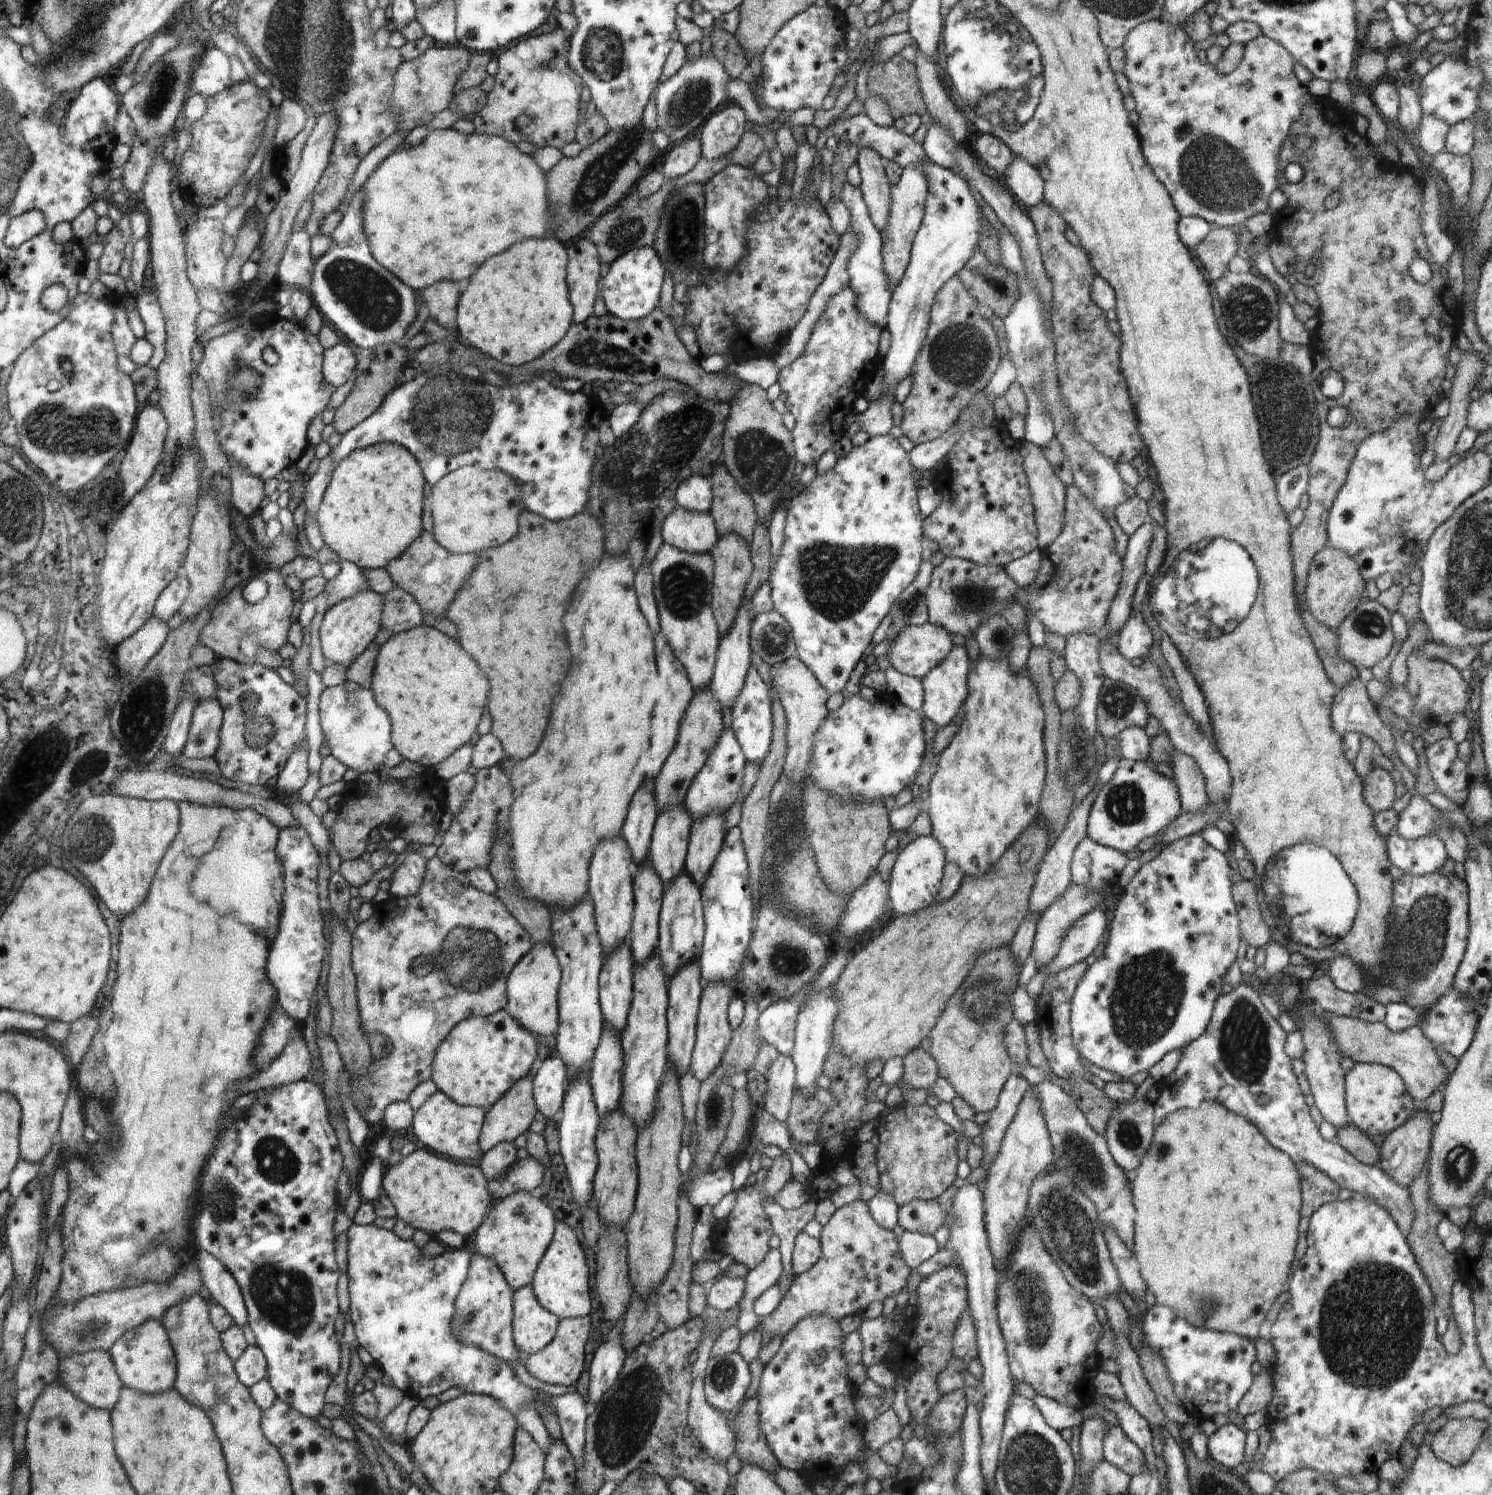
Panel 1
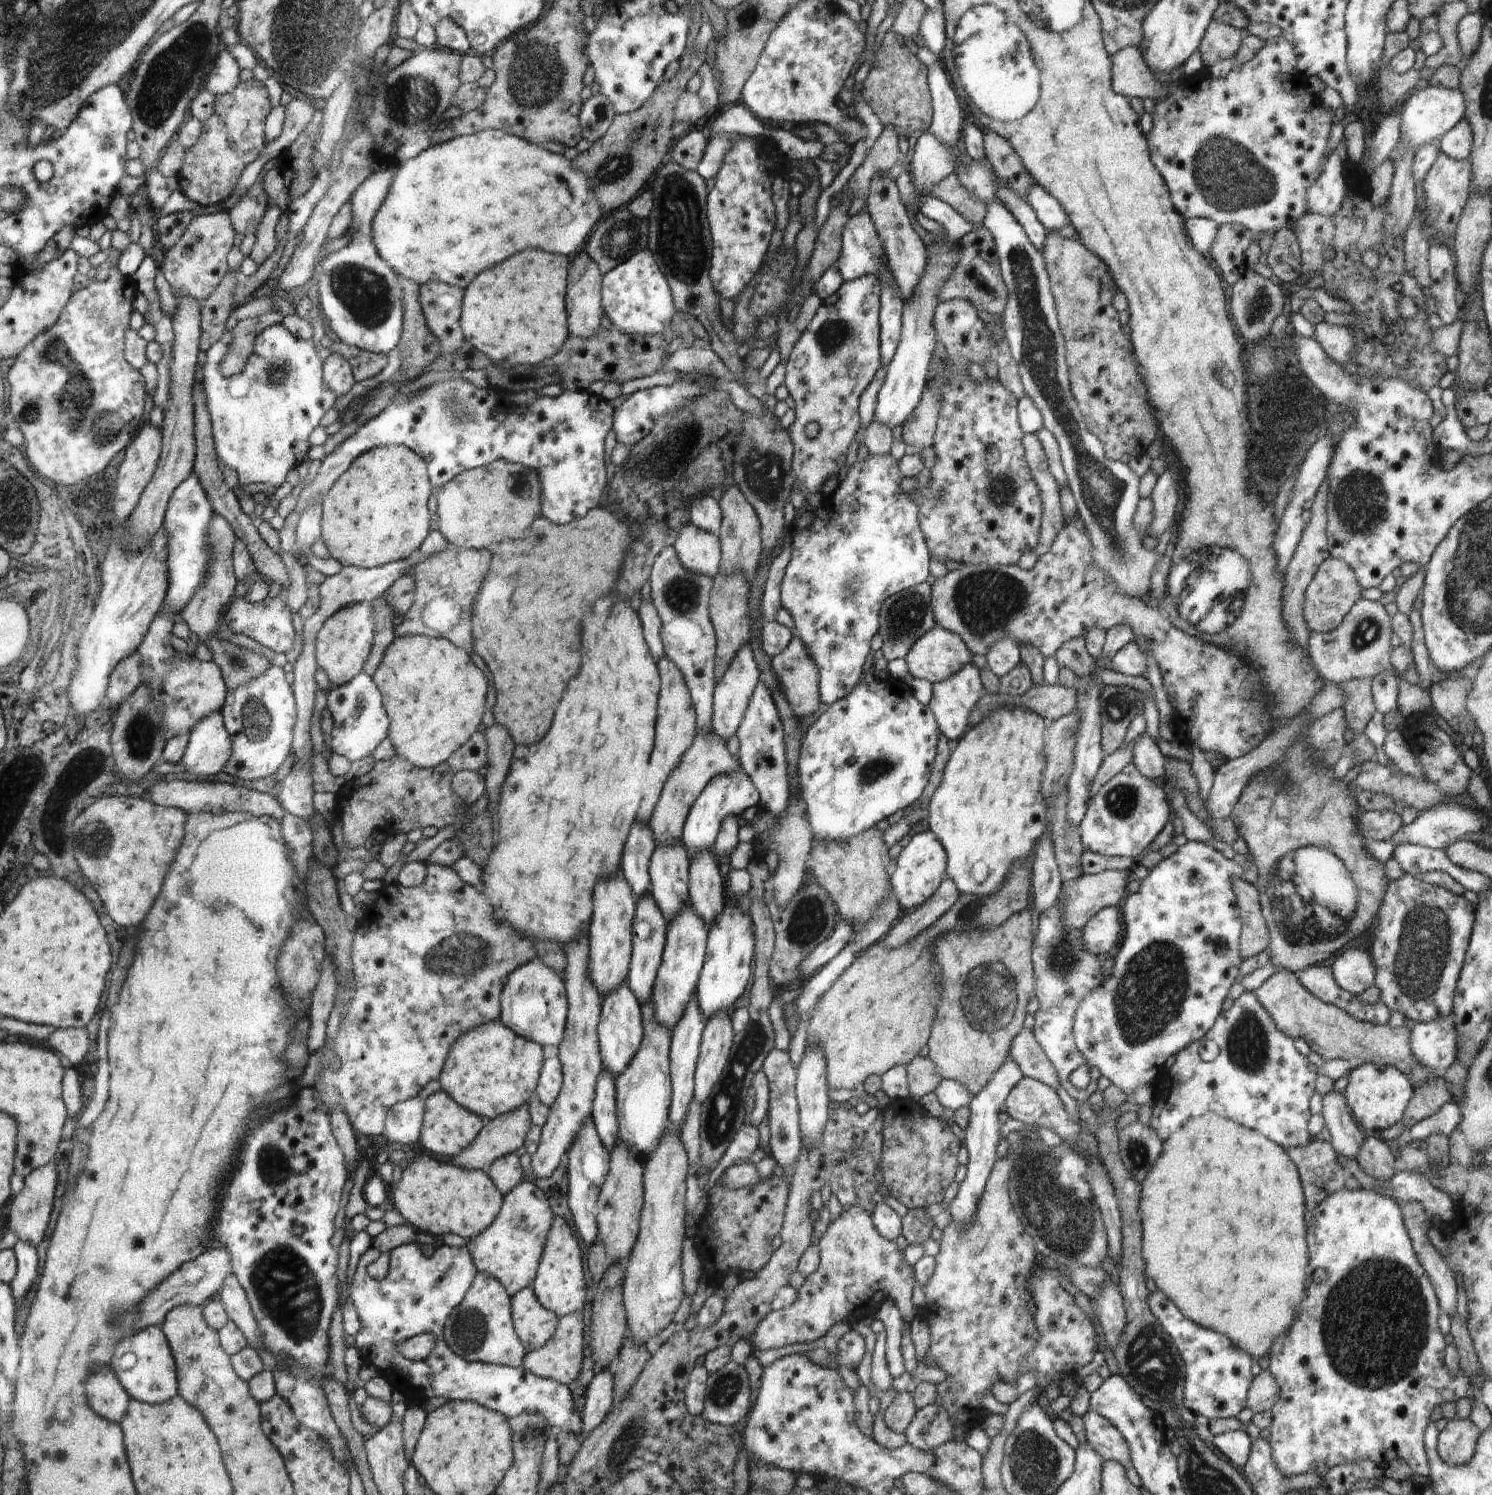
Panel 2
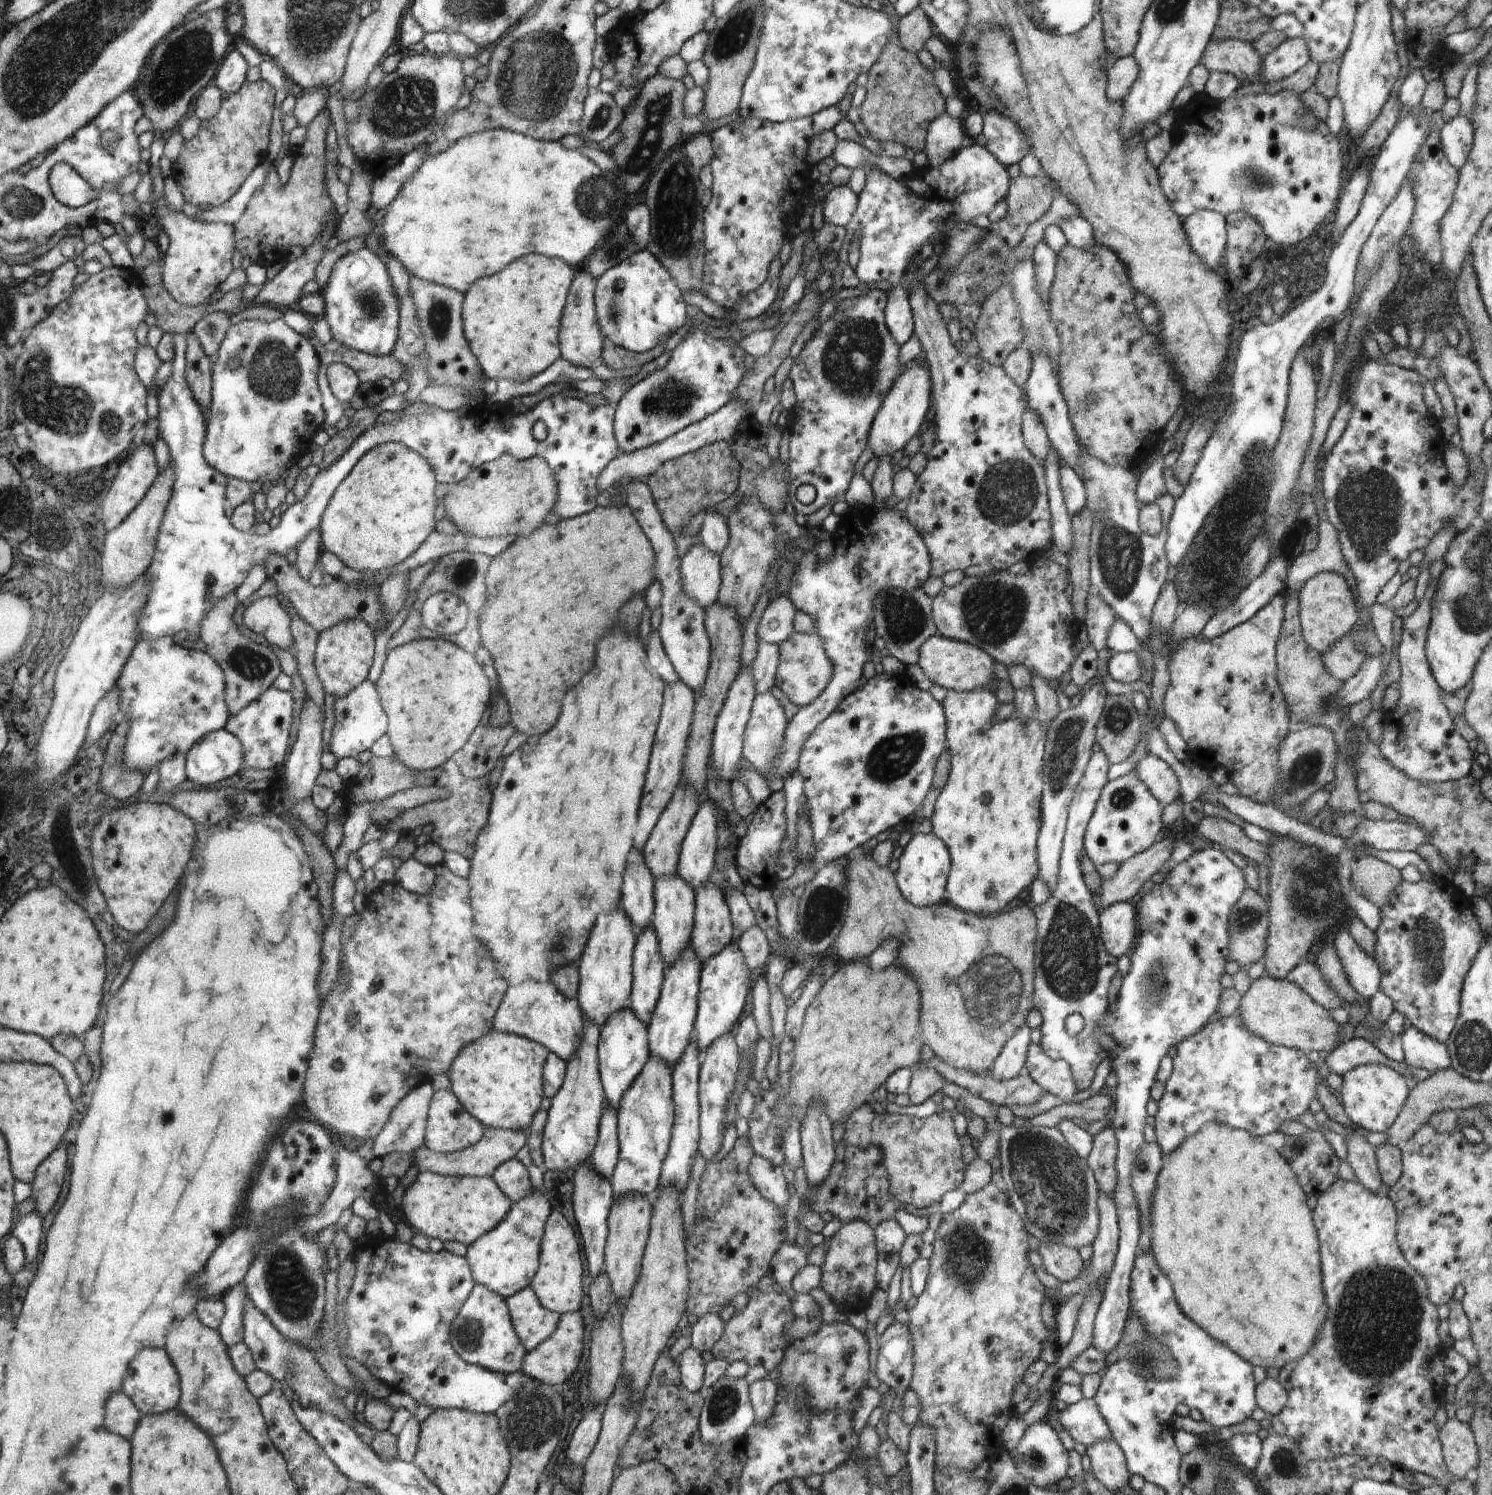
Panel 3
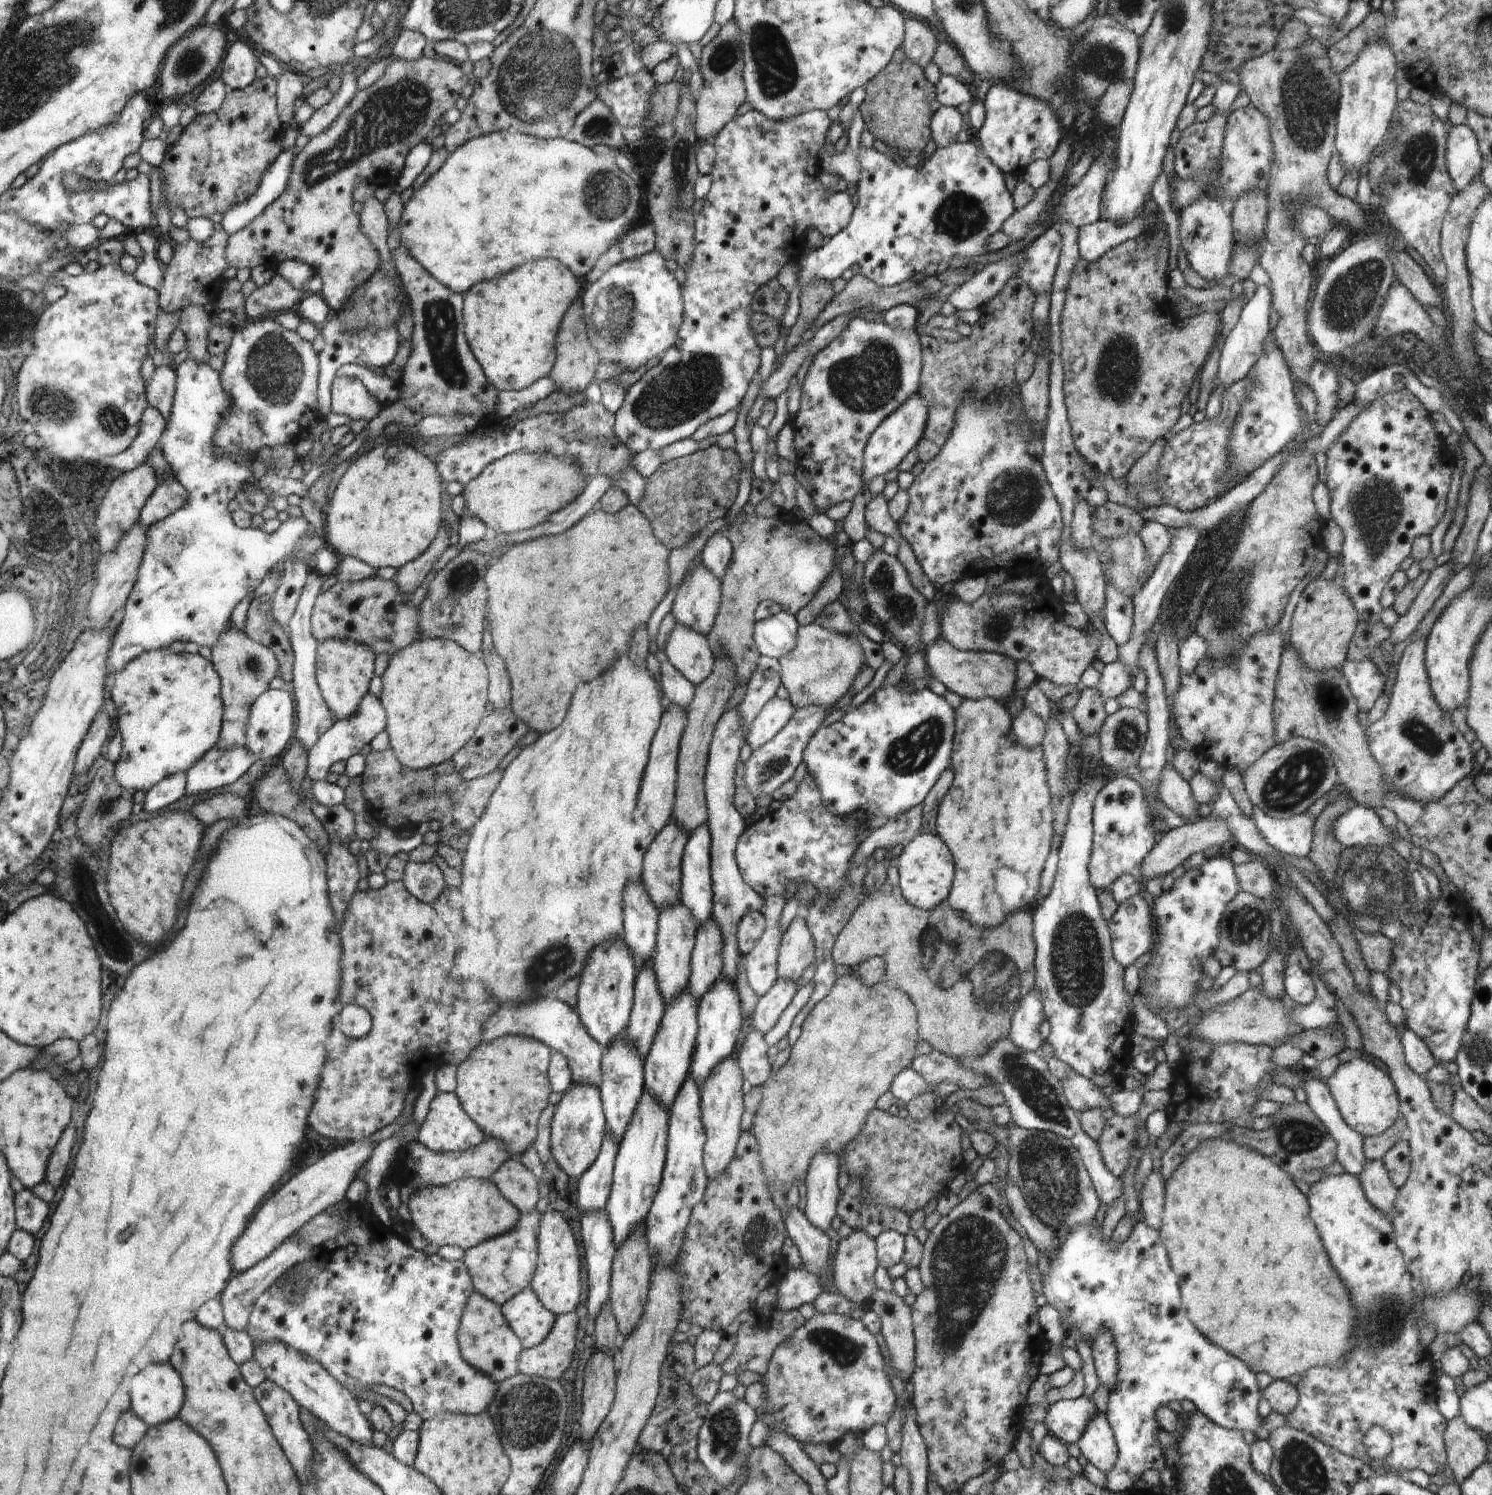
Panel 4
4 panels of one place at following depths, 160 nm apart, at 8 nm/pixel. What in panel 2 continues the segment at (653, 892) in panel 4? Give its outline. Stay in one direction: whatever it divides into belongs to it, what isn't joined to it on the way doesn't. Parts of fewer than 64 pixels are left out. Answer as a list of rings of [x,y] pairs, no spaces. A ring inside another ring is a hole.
[[[698,726],[692,744],[666,778],[658,802],[652,811],[649,827],[657,842],[656,846],[680,842],[690,807],[698,798],[700,792],[704,790],[706,784],[722,772],[731,773],[738,770],[738,760],[726,750],[726,743],[721,736],[716,734],[713,728],[707,733],[700,733]]]

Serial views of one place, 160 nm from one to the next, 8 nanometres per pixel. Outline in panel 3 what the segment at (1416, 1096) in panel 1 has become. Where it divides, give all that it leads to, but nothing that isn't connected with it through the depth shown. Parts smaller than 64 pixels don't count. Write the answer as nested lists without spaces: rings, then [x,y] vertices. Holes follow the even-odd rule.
[[[1266,974],[1259,979],[1251,979],[1238,1012],[1245,1027],[1254,1035],[1261,1036],[1270,1044],[1295,1048],[1306,1054],[1317,1050],[1325,1055],[1343,1040],[1339,1033],[1341,1026],[1331,1017],[1330,1011],[1316,1004],[1308,993],[1286,979],[1275,979]]]

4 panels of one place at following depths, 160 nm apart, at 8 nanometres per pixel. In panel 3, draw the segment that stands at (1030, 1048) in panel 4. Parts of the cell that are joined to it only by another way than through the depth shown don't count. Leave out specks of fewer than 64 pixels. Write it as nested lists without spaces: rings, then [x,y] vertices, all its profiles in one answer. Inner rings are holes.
[[[1024,1025],[1015,1032],[1011,1039],[1007,1040],[1006,1046],[990,1070],[991,1076],[996,1080],[1003,1081],[1022,1074],[1030,1043],[1031,1028]]]

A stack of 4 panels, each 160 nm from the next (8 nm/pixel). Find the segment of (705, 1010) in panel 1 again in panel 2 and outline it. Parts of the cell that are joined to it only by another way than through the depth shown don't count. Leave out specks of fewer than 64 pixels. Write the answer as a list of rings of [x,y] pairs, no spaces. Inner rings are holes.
[[[727,1012],[706,1019],[694,1075],[693,1098],[700,1106],[710,1096],[730,1054],[735,1031],[732,1025]]]

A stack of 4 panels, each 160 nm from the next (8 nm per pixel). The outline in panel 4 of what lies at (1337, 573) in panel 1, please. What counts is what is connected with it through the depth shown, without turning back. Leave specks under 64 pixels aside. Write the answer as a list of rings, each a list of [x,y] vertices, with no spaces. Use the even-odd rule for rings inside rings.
[[[1316,577],[1304,588],[1293,613],[1287,641],[1313,671],[1335,668],[1347,658],[1349,642],[1359,620],[1352,599],[1334,579]]]

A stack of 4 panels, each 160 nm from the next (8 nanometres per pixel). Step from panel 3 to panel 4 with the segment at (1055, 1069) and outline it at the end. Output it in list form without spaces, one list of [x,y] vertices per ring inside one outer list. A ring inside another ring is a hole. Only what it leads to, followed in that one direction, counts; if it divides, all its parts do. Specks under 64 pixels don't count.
[[[1070,1069],[1069,1073],[1059,1081],[1067,1098],[1067,1103],[1077,1113],[1096,1107],[1108,1109],[1111,1112],[1109,1097],[1102,1096],[1099,1087],[1078,1074],[1074,1069]]]

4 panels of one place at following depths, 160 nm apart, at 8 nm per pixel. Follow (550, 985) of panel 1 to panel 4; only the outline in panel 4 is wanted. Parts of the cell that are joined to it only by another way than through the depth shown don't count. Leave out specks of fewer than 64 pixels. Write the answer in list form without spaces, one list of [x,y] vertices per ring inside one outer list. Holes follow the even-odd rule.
[[[539,996],[524,1004],[506,1004],[500,1006],[500,1012],[487,1020],[483,1030],[482,1041],[491,1042],[503,1035],[520,1035],[532,1037],[549,1044],[549,1047],[560,1051],[566,1058],[571,1070],[571,1077],[576,1083],[590,1083],[598,1088],[603,1080],[602,1058],[603,1046],[591,1036],[579,1019],[579,1013],[558,1000],[556,996]]]

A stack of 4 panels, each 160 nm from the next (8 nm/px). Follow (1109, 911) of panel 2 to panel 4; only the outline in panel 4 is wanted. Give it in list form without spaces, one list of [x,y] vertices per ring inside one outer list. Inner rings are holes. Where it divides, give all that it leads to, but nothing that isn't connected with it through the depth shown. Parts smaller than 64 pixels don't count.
[[[1139,892],[1117,905],[1110,920],[1115,959],[1130,966],[1152,948],[1152,912]]]

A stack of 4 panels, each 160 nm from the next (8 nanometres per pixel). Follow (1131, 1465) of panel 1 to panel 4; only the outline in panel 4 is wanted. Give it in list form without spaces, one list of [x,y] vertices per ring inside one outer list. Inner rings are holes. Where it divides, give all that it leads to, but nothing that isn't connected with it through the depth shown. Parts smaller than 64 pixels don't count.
[[[1082,1395],[1077,1399],[1062,1399],[1048,1407],[1045,1419],[1048,1432],[1059,1436],[1065,1443],[1079,1442],[1084,1431],[1097,1414],[1097,1408],[1091,1397]]]

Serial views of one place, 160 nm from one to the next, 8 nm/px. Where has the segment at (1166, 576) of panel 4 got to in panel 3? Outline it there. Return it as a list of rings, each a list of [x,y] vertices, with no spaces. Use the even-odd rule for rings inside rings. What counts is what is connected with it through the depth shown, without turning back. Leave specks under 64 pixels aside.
[[[1424,109],[1421,115],[1416,116],[1414,113],[1408,112],[1402,120],[1396,123],[1396,126],[1388,134],[1386,140],[1381,144],[1378,155],[1372,160],[1370,182],[1368,190],[1361,202],[1356,218],[1345,228],[1341,239],[1335,244],[1334,248],[1328,248],[1328,262],[1326,280],[1322,286],[1314,293],[1310,293],[1309,297],[1300,297],[1298,302],[1292,307],[1288,314],[1282,320],[1274,320],[1270,324],[1258,324],[1250,330],[1243,330],[1239,336],[1240,344],[1238,344],[1238,354],[1234,360],[1234,372],[1232,372],[1232,390],[1230,390],[1230,400],[1226,404],[1226,410],[1218,414],[1213,428],[1211,430],[1208,442],[1202,449],[1200,458],[1196,463],[1194,472],[1190,475],[1189,481],[1180,497],[1176,497],[1173,512],[1168,522],[1167,534],[1167,559],[1172,565],[1178,564],[1182,560],[1182,556],[1186,554],[1186,550],[1190,548],[1192,540],[1198,534],[1204,519],[1209,515],[1209,512],[1214,508],[1212,504],[1216,504],[1224,492],[1234,484],[1234,480],[1238,478],[1238,474],[1242,472],[1244,458],[1252,446],[1256,442],[1262,442],[1266,449],[1273,449],[1279,436],[1281,435],[1284,413],[1287,405],[1289,393],[1289,374],[1293,360],[1299,351],[1304,347],[1304,342],[1312,336],[1312,332],[1321,329],[1320,324],[1326,318],[1334,318],[1342,323],[1344,312],[1349,308],[1353,300],[1353,289],[1355,288],[1355,274],[1357,262],[1361,253],[1363,244],[1368,240],[1372,229],[1384,209],[1392,202],[1396,193],[1400,190],[1401,184],[1404,182],[1406,175],[1410,172],[1413,162],[1417,159],[1417,154],[1426,142],[1433,123],[1436,126],[1442,124],[1440,111],[1429,111]]]

